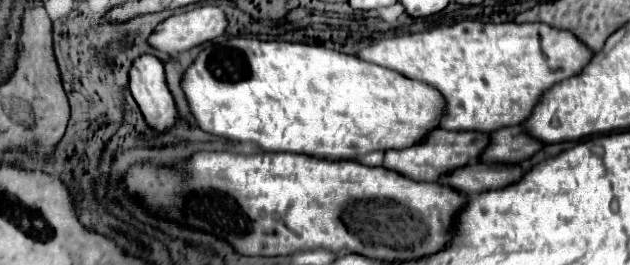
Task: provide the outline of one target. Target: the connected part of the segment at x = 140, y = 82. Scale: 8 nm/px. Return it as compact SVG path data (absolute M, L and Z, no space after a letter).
M140 55L134 59L130 67L130 91L148 125L156 131L166 131L174 125L178 113L166 87L164 67L158 57Z

